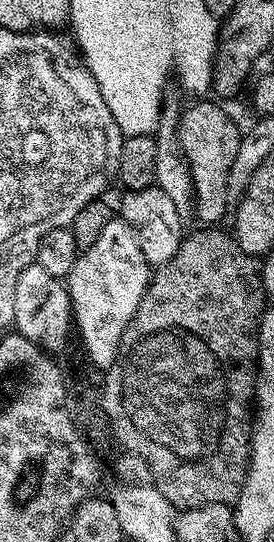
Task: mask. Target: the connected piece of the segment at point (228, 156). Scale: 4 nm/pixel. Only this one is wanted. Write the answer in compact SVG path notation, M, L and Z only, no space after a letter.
M196 100L193 102L196 102L193 104L192 107L189 108L189 110L185 109L183 113L181 113L180 116L180 143L182 144L182 152L186 156L186 160L188 161L188 167L190 168L190 176L192 177L192 193L194 195L194 214L195 217L198 219L199 217L201 218L202 221L201 223L204 224L220 224L223 222L220 222L224 218L224 213L227 212L229 213L230 210L230 203L228 200L228 177L230 176L230 164L234 164L234 156L238 156L238 144L240 143L240 135L242 133L241 127L236 127L234 123L232 123L232 118L230 115L227 114L226 111L223 110L222 107L220 106L215 106L220 105L217 104L215 101L212 102L204 102L208 100Z

